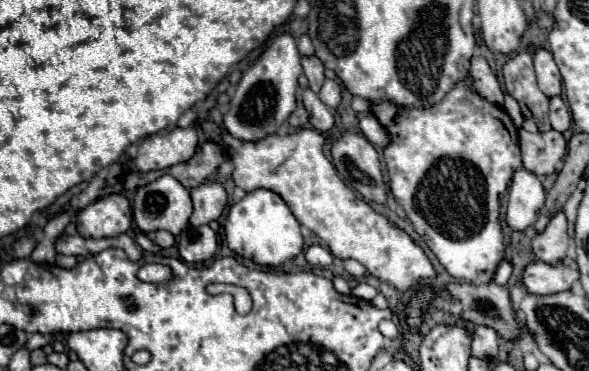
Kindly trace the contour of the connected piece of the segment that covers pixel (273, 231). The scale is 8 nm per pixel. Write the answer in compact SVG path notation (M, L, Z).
M256 189L252 193L246 193L242 201L234 203L228 211L224 229L226 243L236 255L266 267L282 265L284 261L296 257L304 247L304 237L300 233L298 219L292 215L284 199L268 189Z

